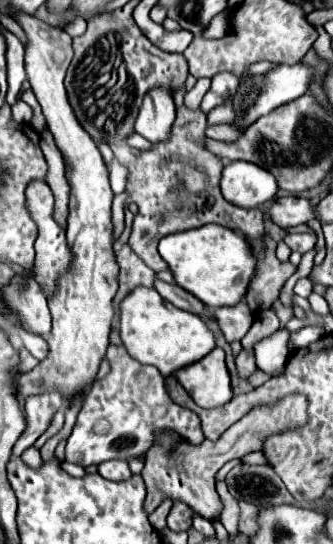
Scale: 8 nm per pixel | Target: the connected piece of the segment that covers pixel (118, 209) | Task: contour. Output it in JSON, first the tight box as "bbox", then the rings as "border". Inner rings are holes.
{"bbox":[113,192,127,238],"border":[[[123,192],[123,194],[119,194],[119,196],[113,198],[113,226],[115,226],[115,238],[119,238],[121,232],[123,232],[125,200],[127,200],[127,192]]]}

